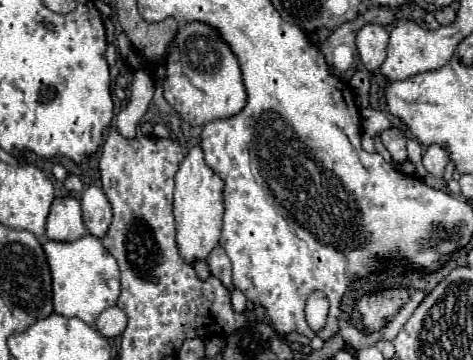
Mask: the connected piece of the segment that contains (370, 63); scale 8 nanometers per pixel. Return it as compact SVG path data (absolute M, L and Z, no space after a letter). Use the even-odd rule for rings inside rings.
M368 23L364 25L356 35L356 47L360 61L368 71L374 71L382 65L386 59L386 47L388 47L388 33L382 25Z

